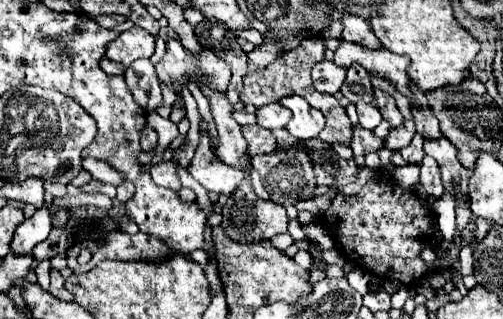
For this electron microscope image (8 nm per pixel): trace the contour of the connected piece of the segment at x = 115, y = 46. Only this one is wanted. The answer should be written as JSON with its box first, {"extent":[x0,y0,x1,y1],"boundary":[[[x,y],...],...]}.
{"extent":[106,25,154,67],"boundary":[[[136,25],[106,45],[106,57],[122,63],[124,67],[128,67],[134,59],[152,57],[152,53],[154,37]]]}

